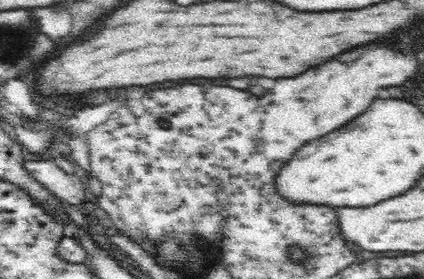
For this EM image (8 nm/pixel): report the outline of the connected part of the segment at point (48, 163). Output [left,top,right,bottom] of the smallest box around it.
[25,159,85,205]

